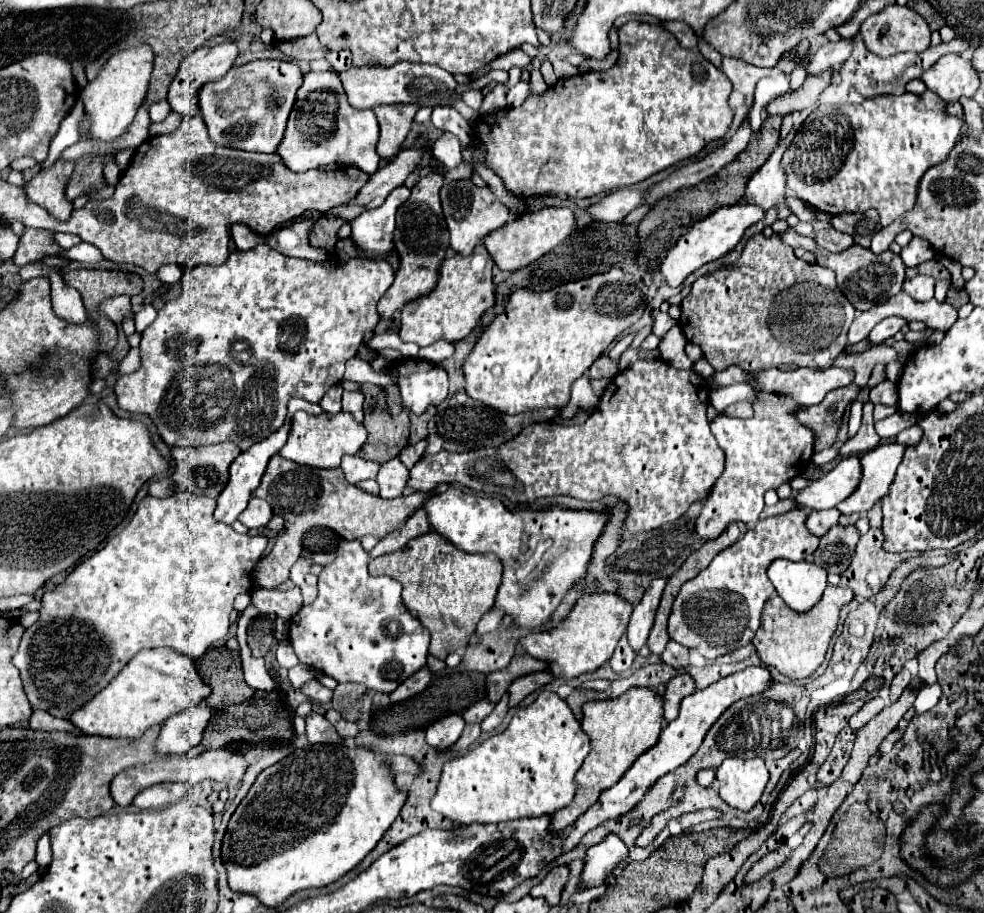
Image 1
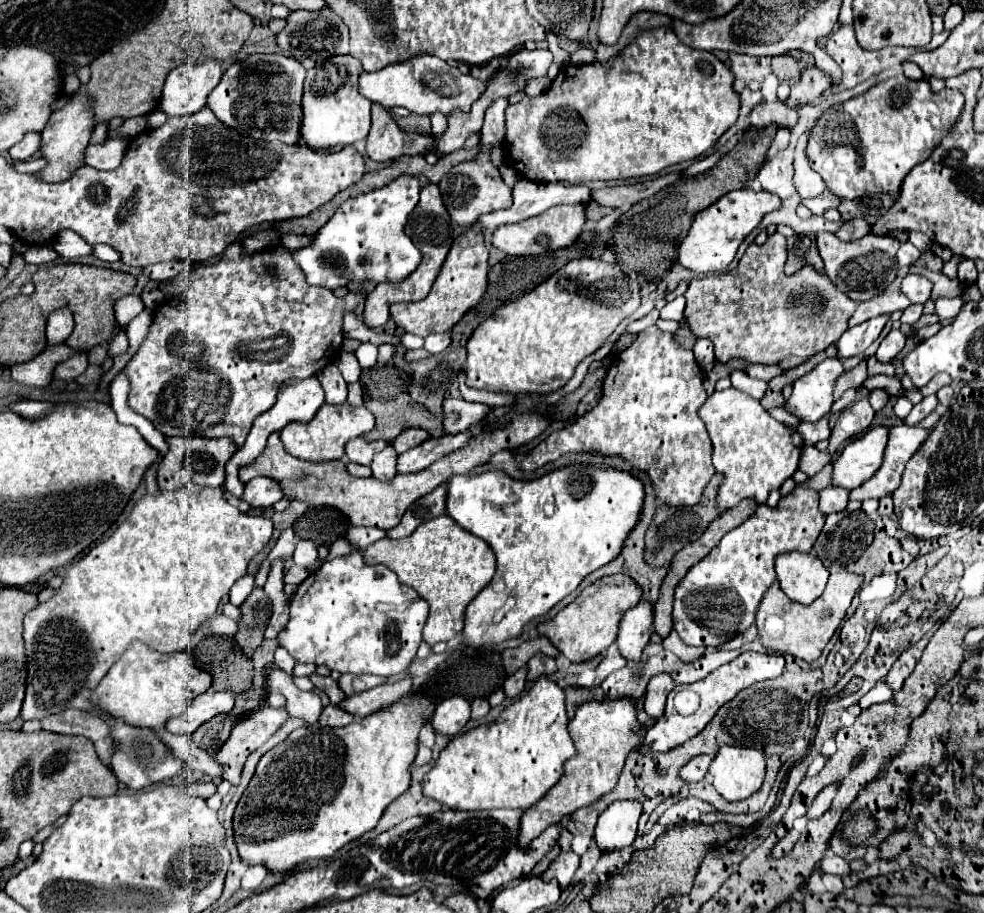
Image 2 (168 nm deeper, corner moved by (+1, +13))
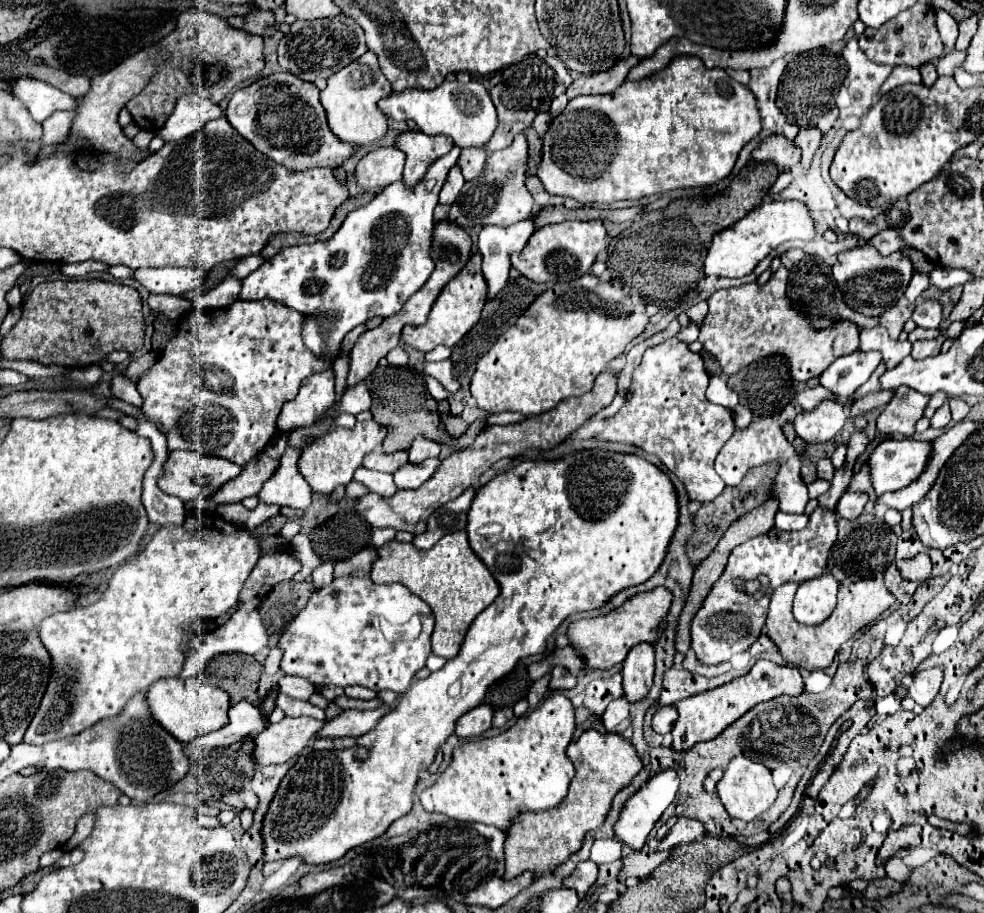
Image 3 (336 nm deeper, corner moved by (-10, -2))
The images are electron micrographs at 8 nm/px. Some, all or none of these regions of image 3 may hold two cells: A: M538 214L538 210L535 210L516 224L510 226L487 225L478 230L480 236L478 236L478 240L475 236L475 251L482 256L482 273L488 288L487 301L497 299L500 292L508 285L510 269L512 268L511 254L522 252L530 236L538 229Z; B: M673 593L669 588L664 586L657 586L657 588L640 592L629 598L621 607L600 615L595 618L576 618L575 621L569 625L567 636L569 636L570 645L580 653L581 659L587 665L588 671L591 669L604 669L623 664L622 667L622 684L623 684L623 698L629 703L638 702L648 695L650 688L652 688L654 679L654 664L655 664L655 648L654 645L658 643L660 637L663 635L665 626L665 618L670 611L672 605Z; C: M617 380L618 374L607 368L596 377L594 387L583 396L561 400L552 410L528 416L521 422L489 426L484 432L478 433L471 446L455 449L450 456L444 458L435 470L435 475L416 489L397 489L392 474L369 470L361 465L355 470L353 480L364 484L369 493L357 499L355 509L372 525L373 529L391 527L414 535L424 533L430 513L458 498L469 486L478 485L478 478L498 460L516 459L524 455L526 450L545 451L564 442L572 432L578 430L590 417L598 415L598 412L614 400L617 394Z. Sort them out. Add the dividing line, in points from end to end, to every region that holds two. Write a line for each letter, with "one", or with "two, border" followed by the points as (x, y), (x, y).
A: one
B: two, border (653, 645), (646, 642), (638, 643), (627, 652), (623, 663)
C: two, border (397, 489), (389, 497), (375, 492), (369, 493)

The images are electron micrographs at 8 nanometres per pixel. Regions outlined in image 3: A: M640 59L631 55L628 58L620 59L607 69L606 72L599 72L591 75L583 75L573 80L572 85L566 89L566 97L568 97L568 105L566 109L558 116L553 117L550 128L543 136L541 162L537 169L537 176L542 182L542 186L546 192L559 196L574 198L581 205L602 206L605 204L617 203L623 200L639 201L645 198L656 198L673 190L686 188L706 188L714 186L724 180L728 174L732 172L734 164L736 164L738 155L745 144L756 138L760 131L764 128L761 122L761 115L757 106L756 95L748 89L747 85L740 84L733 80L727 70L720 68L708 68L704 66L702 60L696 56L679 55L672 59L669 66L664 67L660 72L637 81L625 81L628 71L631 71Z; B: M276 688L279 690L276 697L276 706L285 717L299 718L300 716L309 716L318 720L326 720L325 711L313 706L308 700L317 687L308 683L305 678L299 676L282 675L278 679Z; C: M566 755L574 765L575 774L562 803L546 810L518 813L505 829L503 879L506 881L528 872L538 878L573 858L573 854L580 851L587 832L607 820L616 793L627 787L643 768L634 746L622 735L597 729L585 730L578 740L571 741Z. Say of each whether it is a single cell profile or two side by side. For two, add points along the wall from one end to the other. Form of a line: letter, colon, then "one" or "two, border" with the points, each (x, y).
A: two, border (625, 82), (611, 93), (578, 95), (569, 101)
B: two, border (279, 693), (293, 697), (307, 700)
C: one

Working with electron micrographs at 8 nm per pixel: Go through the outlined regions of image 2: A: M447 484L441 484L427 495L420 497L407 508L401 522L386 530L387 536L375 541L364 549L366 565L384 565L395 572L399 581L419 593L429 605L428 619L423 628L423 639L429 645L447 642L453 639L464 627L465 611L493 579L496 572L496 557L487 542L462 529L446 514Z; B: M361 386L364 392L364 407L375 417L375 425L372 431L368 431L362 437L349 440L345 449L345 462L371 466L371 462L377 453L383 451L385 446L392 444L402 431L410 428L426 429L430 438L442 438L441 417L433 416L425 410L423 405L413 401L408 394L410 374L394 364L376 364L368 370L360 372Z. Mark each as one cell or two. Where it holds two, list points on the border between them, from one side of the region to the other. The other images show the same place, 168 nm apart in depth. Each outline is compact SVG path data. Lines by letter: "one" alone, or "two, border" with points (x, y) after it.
A: two, border (445, 514), (439, 514), (426, 520), (404, 537), (388, 538), (385, 536)
B: two, border (361, 437), (368, 441), (382, 439), (388, 443)

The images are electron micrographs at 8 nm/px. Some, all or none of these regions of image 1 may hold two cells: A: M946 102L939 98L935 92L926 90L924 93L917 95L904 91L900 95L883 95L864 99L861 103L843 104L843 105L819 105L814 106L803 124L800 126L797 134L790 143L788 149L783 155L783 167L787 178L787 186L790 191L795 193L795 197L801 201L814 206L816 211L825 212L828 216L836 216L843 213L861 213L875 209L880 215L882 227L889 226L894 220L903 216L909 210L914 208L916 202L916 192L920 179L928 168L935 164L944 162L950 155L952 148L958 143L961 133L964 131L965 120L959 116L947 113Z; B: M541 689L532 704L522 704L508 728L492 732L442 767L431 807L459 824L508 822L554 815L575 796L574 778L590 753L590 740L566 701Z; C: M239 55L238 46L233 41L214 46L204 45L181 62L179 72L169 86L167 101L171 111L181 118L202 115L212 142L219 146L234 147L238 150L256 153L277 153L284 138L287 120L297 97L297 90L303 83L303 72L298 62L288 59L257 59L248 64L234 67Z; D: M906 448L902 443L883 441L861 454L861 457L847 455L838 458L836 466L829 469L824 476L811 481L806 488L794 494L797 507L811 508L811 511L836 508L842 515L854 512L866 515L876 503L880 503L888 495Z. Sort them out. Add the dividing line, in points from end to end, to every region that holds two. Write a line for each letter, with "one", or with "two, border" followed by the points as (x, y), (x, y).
A: one
B: one
C: two, border (233, 67), (220, 80), (208, 82), (198, 92), (198, 111), (200, 113)
D: two, border (860, 457), (859, 462), (862, 471), (859, 483), (848, 497), (844, 498), (834, 507)

